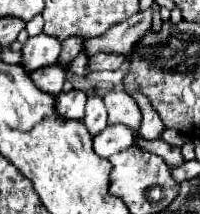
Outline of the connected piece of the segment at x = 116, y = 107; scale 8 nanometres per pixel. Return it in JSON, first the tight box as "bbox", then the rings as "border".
{"bbox":[103,91,142,131],"border":[[[124,91],[108,93],[108,95],[104,95],[103,100],[109,125],[126,125],[132,131],[136,131],[140,127],[140,119],[142,119],[140,109],[128,93],[124,93]]]}

